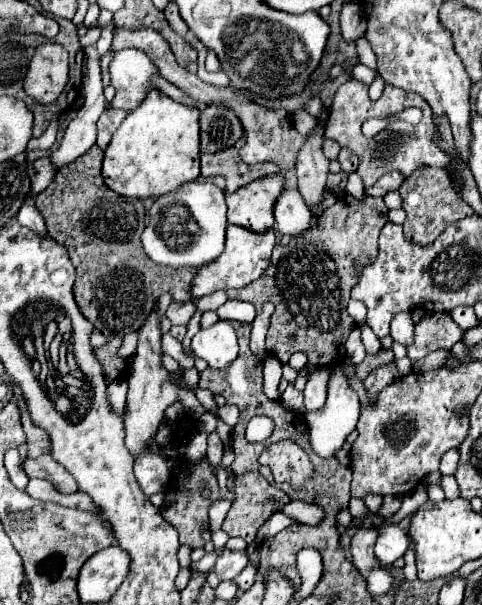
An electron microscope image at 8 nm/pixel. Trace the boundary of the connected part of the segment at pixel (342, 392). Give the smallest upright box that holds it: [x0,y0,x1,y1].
[306,367,360,459]

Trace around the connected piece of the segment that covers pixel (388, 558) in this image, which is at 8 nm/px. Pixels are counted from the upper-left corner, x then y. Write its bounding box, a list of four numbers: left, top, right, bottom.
[376,525,408,567]

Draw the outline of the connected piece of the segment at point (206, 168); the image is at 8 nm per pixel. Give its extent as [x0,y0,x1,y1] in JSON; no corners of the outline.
[202,137,280,193]

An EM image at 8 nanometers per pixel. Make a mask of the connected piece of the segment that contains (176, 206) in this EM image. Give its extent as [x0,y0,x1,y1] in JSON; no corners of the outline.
[142,181,226,269]

